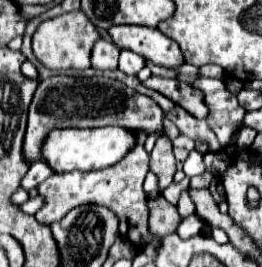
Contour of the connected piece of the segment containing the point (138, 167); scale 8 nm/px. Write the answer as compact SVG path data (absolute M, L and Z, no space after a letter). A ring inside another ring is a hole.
M135 130L135 146L129 150L129 154L119 160L115 166L109 166L105 170L95 172L69 172L69 174L53 174L45 182L37 186L39 196L43 198L43 206L37 210L35 218L41 224L53 224L61 220L71 208L81 204L101 204L111 208L121 224L119 232L123 238L133 242L137 248L145 248L153 242L153 236L149 232L147 224L147 196L143 192L143 180L149 170L149 154L145 152L145 140L147 134L143 130Z

